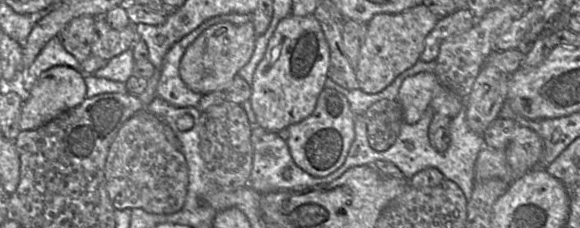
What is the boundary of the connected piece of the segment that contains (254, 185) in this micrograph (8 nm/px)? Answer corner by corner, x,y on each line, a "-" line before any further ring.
259,126
251,129
253,148
252,169
248,179
250,188
263,195
270,192
304,191
322,184
321,178
315,178
301,170
291,157
287,142
278,134
269,133

